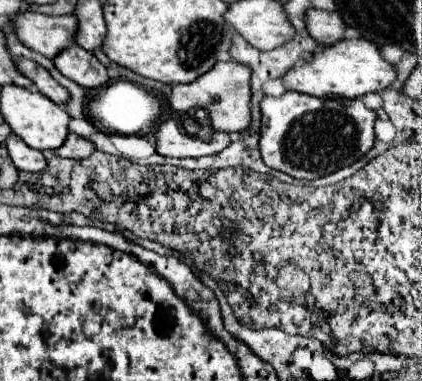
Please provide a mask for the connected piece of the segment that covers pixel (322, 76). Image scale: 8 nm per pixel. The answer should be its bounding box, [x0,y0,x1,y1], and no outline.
[283,40,397,98]

